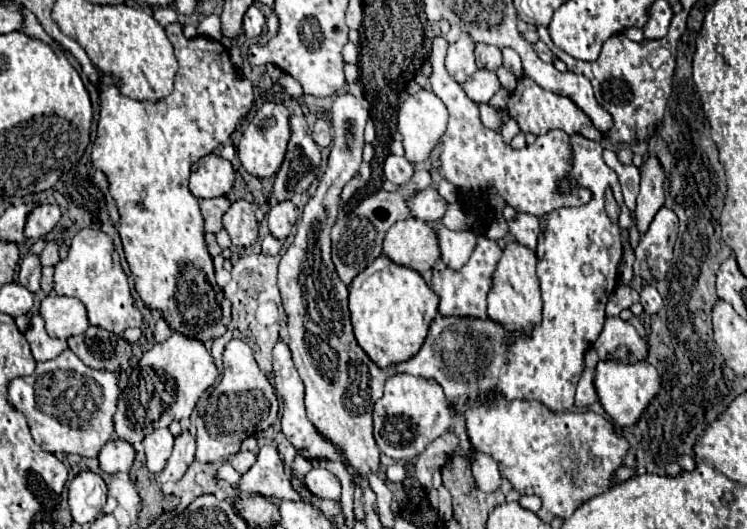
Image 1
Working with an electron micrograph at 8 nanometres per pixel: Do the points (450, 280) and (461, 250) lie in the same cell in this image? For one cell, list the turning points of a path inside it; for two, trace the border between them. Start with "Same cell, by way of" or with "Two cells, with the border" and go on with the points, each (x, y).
Two cells, with the border (446, 268), (460, 271), (468, 263), (472, 252), (477, 246), (478, 234), (481, 232)

